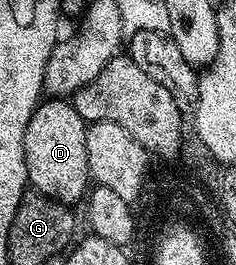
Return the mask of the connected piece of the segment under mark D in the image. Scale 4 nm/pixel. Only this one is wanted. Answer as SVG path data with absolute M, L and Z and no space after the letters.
M62 97L39 102L28 121L28 129L24 129L26 177L33 190L63 205L74 205L78 198L81 200L87 194L92 183L88 169L87 126L86 120L76 113L73 102Z

